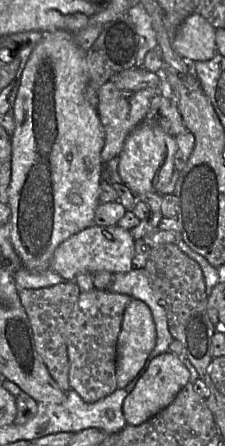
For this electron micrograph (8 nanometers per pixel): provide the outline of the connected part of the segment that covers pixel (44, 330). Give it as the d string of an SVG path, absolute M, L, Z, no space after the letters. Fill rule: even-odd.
M66 281L38 289L19 288L21 303L27 313L33 331L36 349L50 375L64 391L71 389L69 383L66 324L80 293L80 289L74 281Z

